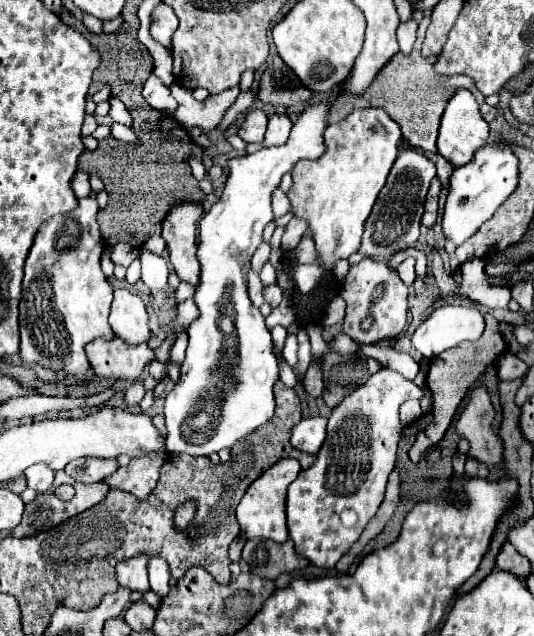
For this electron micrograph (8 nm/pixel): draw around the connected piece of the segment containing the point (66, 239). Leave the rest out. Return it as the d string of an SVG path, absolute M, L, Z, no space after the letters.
M94 196L78 198L78 208L70 214L58 214L46 220L34 236L32 248L24 266L22 280L22 300L20 300L20 358L22 364L46 364L48 368L60 368L64 374L72 374L76 382L86 380L90 374L90 364L84 346L94 338L112 338L108 324L112 286L100 270L100 256L104 250L104 240L96 222L98 202Z

